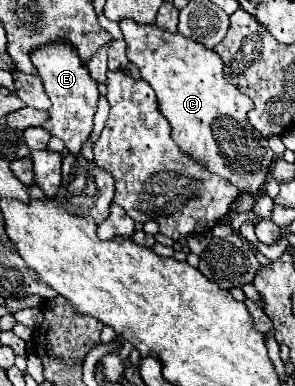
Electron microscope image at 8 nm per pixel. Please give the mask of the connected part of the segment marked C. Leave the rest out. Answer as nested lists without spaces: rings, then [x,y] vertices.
[[[121,20],[121,32],[127,42],[127,58],[155,90],[159,108],[171,124],[171,136],[181,150],[205,162],[211,172],[233,180],[241,192],[259,192],[275,154],[267,140],[253,126],[247,126],[247,112],[253,108],[253,102],[223,78],[221,56],[157,24]]]

